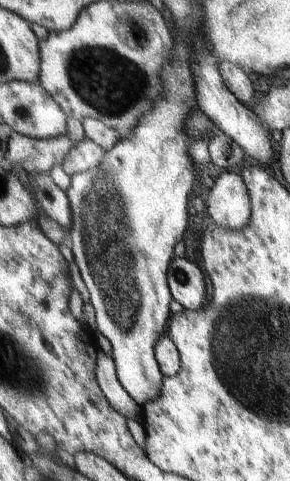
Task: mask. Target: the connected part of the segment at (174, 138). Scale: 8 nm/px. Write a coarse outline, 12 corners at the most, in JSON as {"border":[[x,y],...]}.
{"border":[[190,55],[66,191],[71,249],[142,408],[199,180]]}

